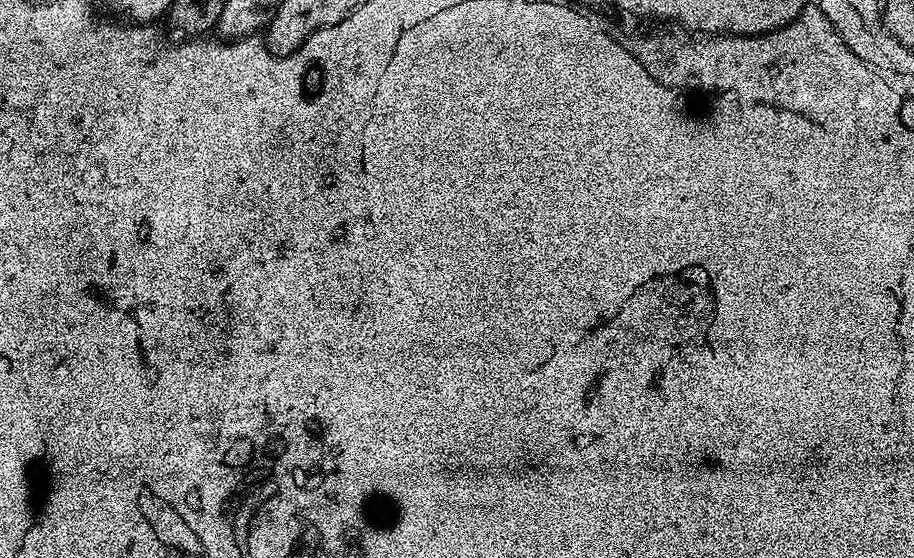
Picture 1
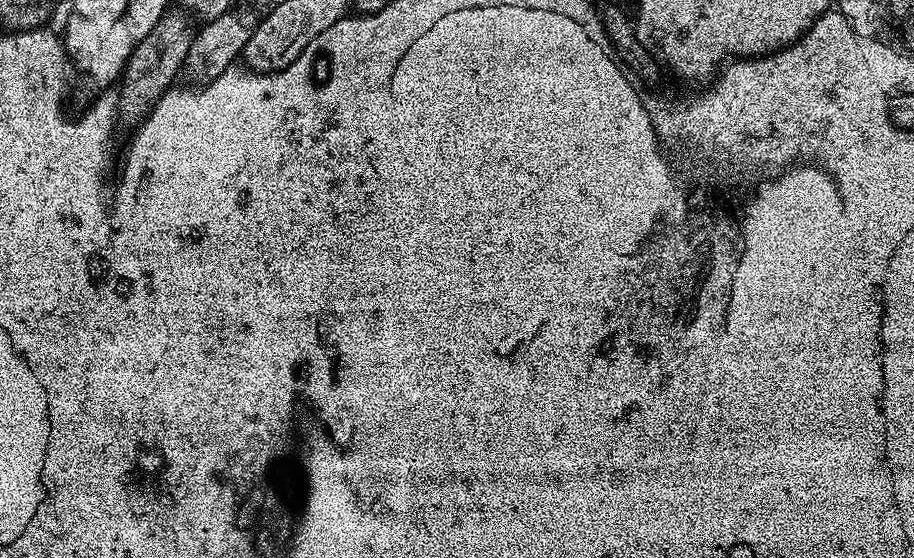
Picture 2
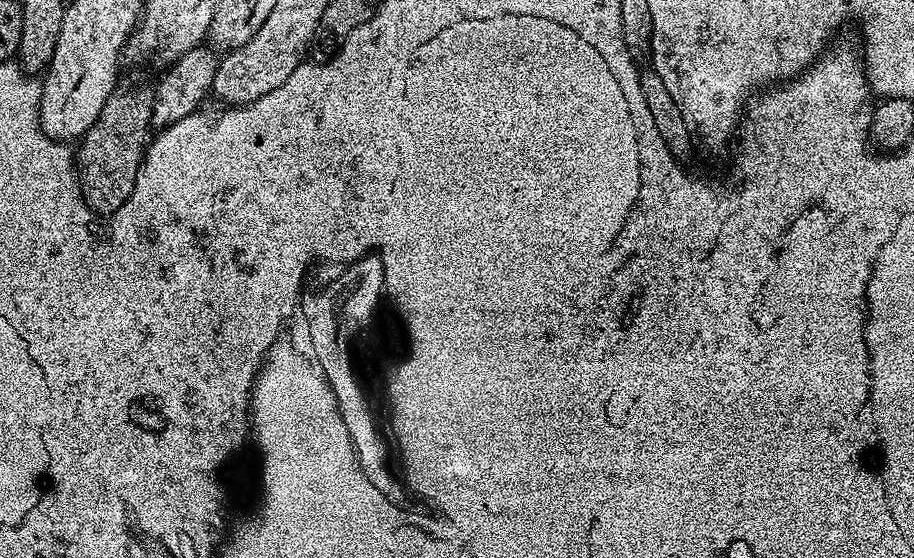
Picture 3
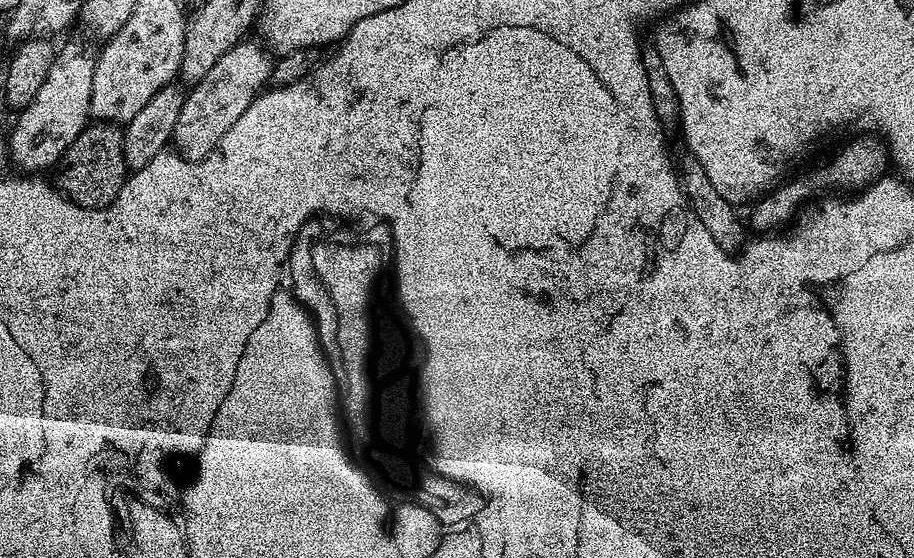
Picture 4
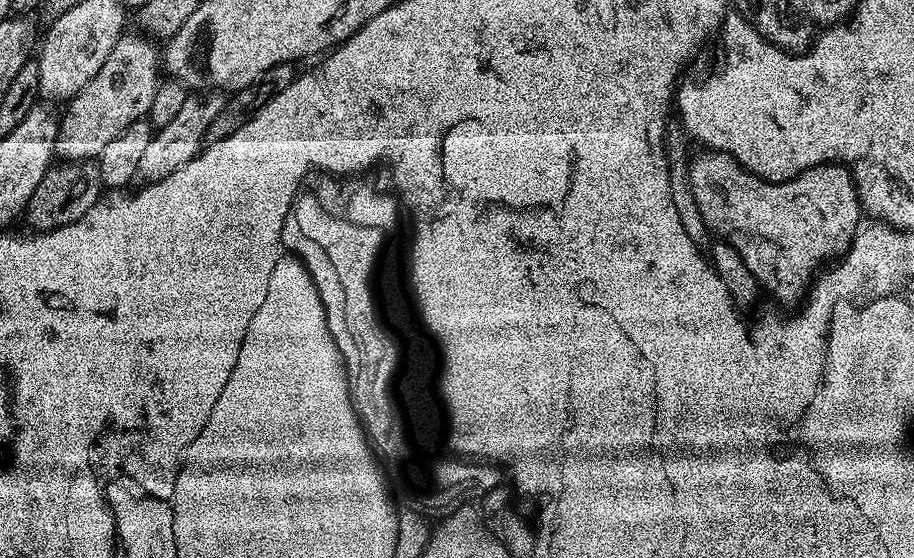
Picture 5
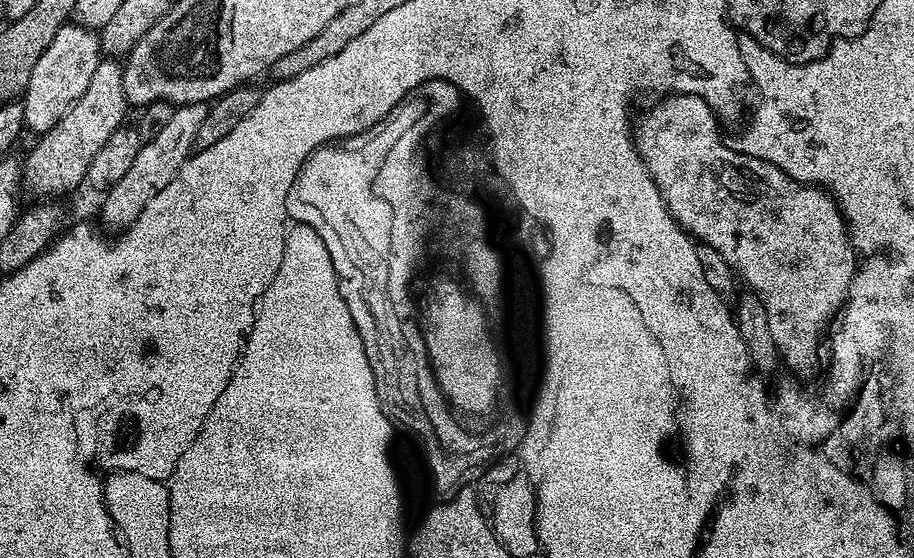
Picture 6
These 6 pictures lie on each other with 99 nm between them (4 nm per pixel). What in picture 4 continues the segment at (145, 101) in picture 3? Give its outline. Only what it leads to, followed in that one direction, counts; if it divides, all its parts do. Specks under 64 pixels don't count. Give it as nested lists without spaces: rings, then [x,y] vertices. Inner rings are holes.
[[[94,122],[87,125],[78,138],[62,155],[60,163],[55,165],[54,184],[68,199],[83,208],[105,208],[115,200],[126,179],[124,167],[123,131],[107,122]]]

